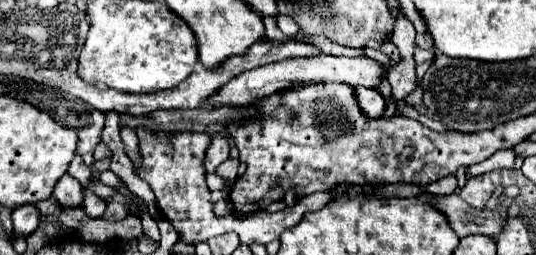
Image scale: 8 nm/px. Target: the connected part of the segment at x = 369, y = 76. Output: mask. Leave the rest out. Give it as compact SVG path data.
M322 54L318 58L282 60L242 72L234 76L226 86L222 86L214 96L210 96L210 100L214 100L214 104L248 104L250 100L254 100L254 96L270 96L274 92L280 92L282 88L292 88L294 84L310 84L310 82L344 82L352 86L378 88L382 76L384 76L382 66L370 58L344 58L344 56L338 58Z

